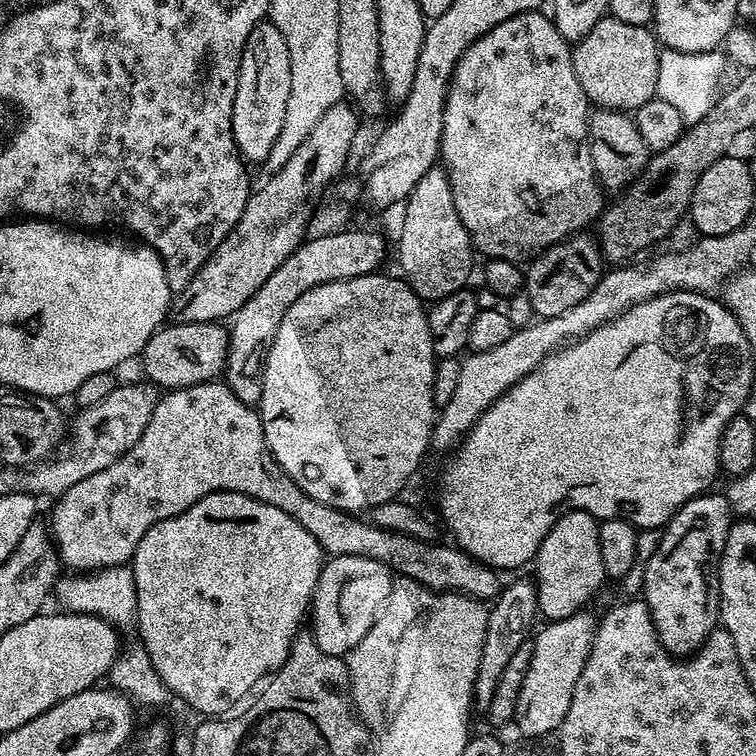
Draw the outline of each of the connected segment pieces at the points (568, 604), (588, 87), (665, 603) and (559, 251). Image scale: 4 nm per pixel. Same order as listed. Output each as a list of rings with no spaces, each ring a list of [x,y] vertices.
[[[563,512],[554,526],[550,526],[550,534],[542,538],[542,546],[538,546],[534,561],[534,583],[536,606],[545,621],[570,618],[570,614],[581,611],[587,605],[584,603],[606,581],[602,566],[602,546],[598,546],[599,529],[596,517],[588,512]]]
[[[605,14],[586,38],[575,41],[572,65],[582,90],[593,105],[631,113],[638,106],[656,99],[661,51],[651,27],[629,26]]]
[[[712,490],[695,496],[672,515],[654,556],[643,565],[642,599],[650,610],[662,646],[677,658],[697,652],[720,624],[720,555],[733,523],[734,513],[727,495],[719,496]]]
[[[573,234],[559,244],[531,257],[529,268],[524,272],[523,291],[528,294],[535,315],[540,318],[557,316],[570,306],[578,306],[582,298],[598,286],[606,271],[606,261],[601,255],[599,243],[588,234]]]

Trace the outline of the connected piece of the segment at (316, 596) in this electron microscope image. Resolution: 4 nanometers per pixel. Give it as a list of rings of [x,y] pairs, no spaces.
[[[333,556],[325,559],[310,605],[310,634],[314,642],[318,642],[318,650],[326,650],[331,656],[347,657],[348,652],[366,638],[366,630],[374,626],[376,616],[387,604],[393,579],[392,569],[374,558]]]

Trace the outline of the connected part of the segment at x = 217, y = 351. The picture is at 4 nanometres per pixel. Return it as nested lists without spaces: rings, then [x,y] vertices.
[[[168,322],[161,326],[142,353],[144,372],[149,381],[160,390],[185,388],[217,379],[226,363],[226,332],[219,323],[184,324]]]

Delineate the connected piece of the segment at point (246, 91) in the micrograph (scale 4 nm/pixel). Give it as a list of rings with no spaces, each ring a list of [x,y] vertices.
[[[271,22],[259,24],[246,40],[239,64],[238,89],[234,96],[234,114],[231,116],[231,128],[234,130],[235,144],[241,156],[248,161],[263,163],[267,161],[269,152],[278,134],[281,133],[285,121],[286,103],[290,96],[290,52],[281,31]]]

